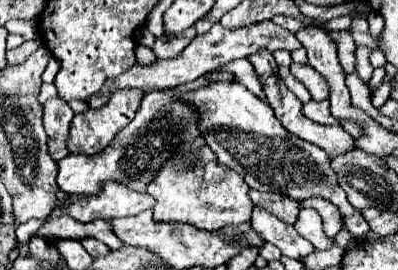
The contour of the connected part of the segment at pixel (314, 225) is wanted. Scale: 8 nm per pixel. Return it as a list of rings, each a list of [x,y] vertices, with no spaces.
[[[304,209],[300,211],[300,219],[296,223],[296,229],[302,237],[306,237],[316,249],[328,249],[332,245],[336,245],[334,239],[326,237],[324,229],[322,229],[322,219],[314,209]]]

